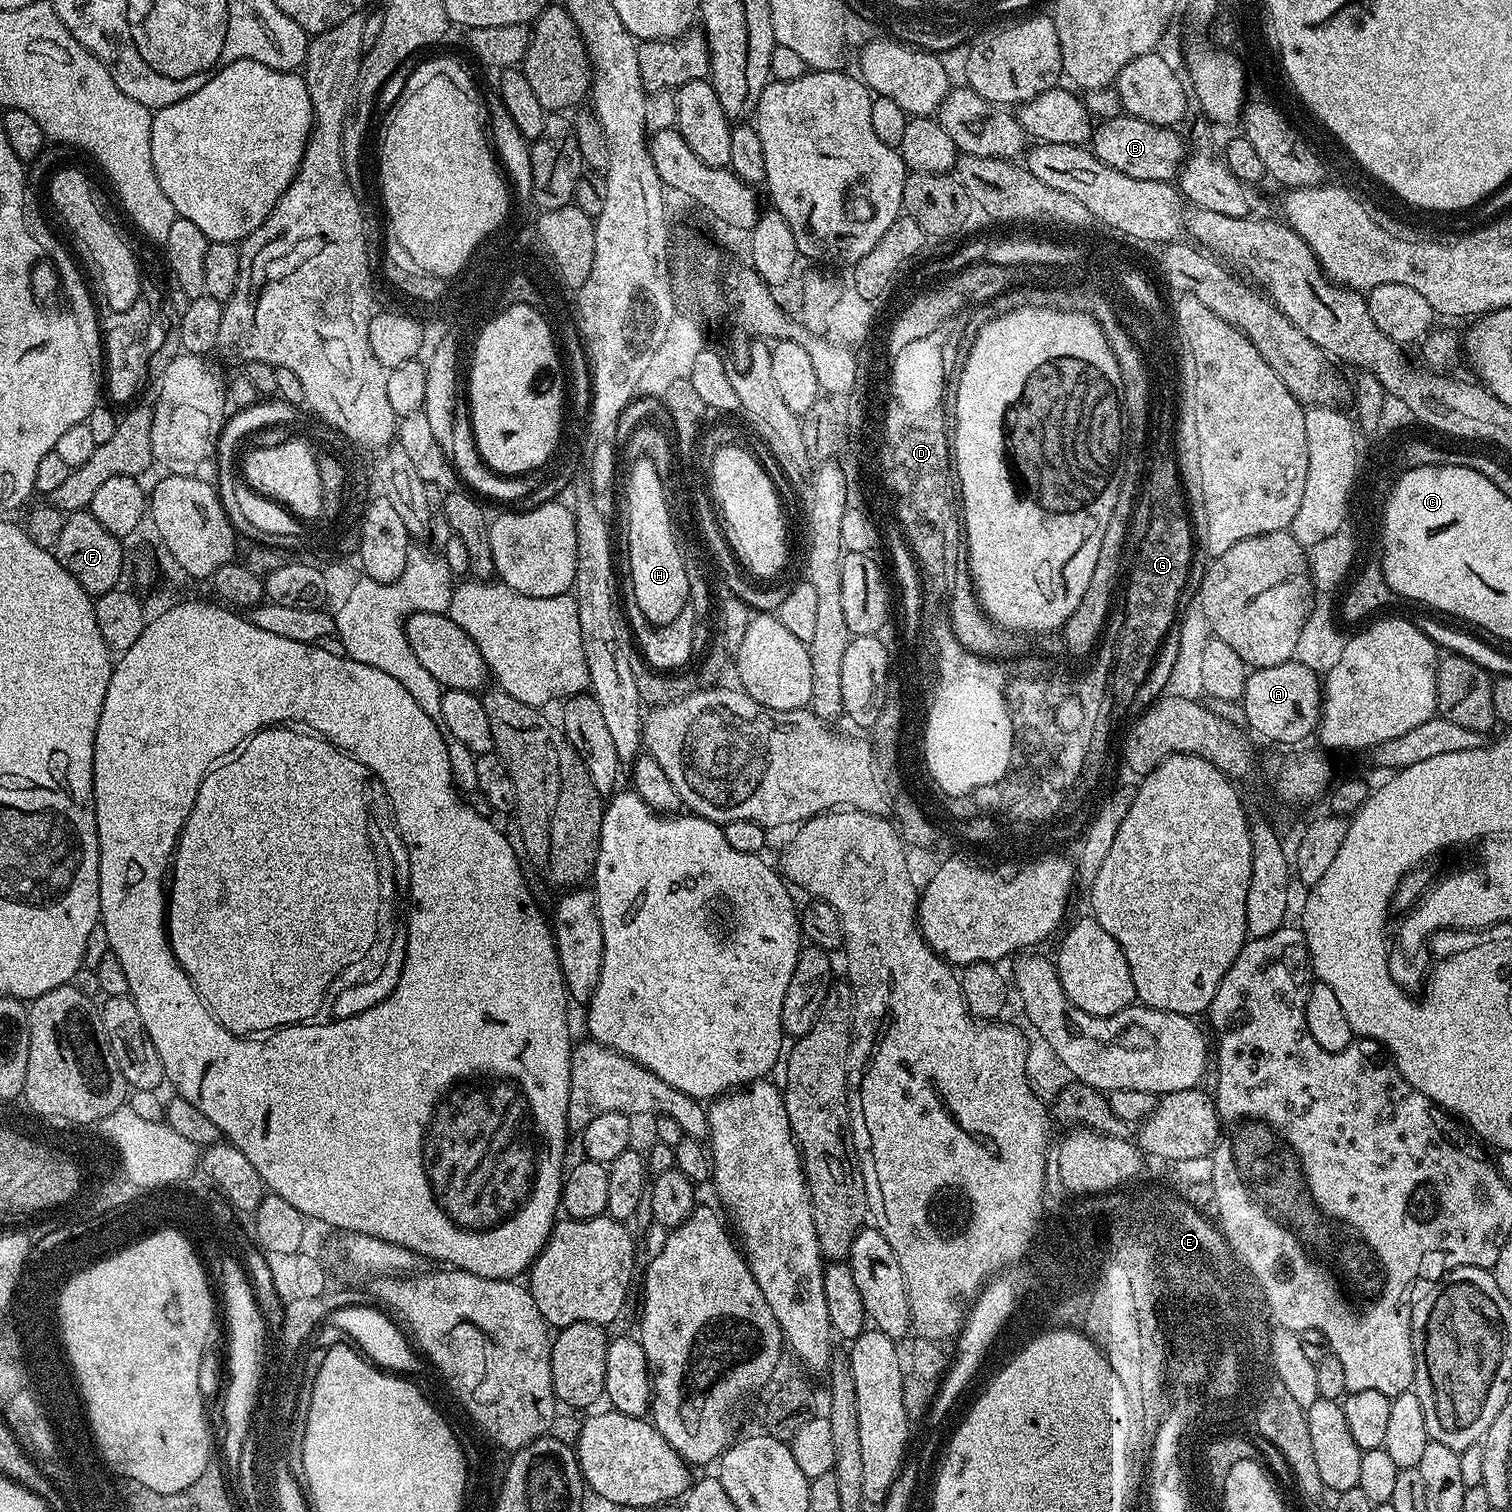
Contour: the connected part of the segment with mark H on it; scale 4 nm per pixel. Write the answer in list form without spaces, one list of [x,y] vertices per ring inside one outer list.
[[[637,459],[632,465],[633,468],[628,472],[628,485],[624,488],[624,504],[628,507],[628,576],[632,579],[632,597],[631,599],[638,606],[638,610],[642,610],[642,614],[648,620],[649,624],[669,624],[674,622],[674,618],[678,618],[678,614],[682,614],[684,608],[689,607],[689,592],[686,578],[686,570],[684,569],[684,562],[686,559],[685,553],[680,553],[680,548],[676,545],[676,532],[672,529],[672,522],[674,522],[674,515],[671,509],[668,508],[667,502],[664,500],[662,479],[659,478],[659,473],[655,470],[654,463],[648,459]]]

